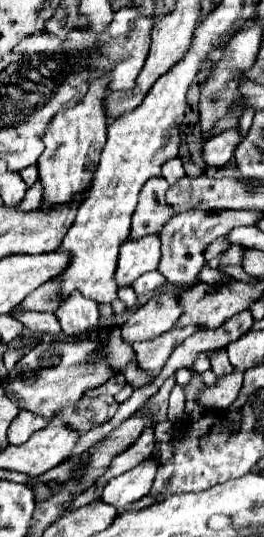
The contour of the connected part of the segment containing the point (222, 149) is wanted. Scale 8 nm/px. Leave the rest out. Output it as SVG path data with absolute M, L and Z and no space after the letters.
M233 126L221 134L215 134L211 136L205 146L203 146L203 160L207 166L225 166L231 156L233 156L233 150L237 148L237 144L243 140L243 134L239 130L239 126Z

